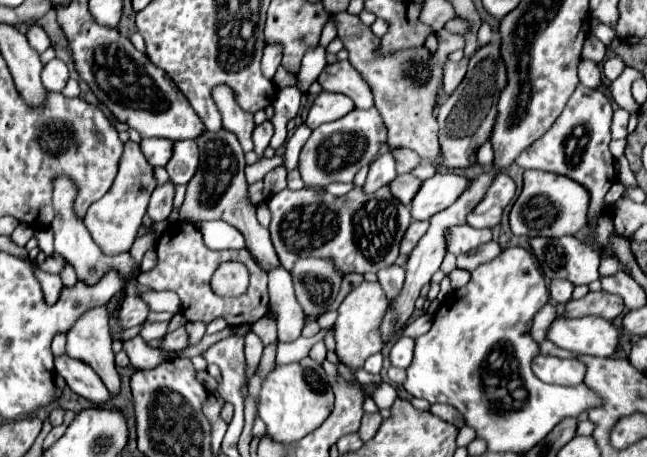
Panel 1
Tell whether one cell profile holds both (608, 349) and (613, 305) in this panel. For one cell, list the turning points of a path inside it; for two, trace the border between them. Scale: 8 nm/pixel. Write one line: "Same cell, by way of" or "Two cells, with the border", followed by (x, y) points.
Two cells, with the border (563, 316), (567, 319), (583, 318), (584, 316), (597, 316), (612, 321)

